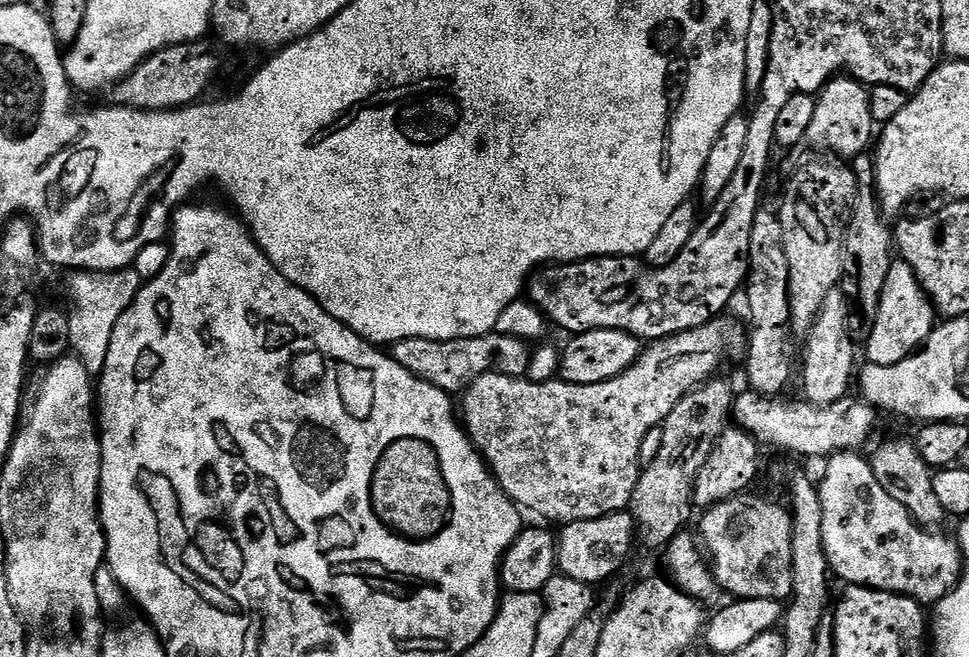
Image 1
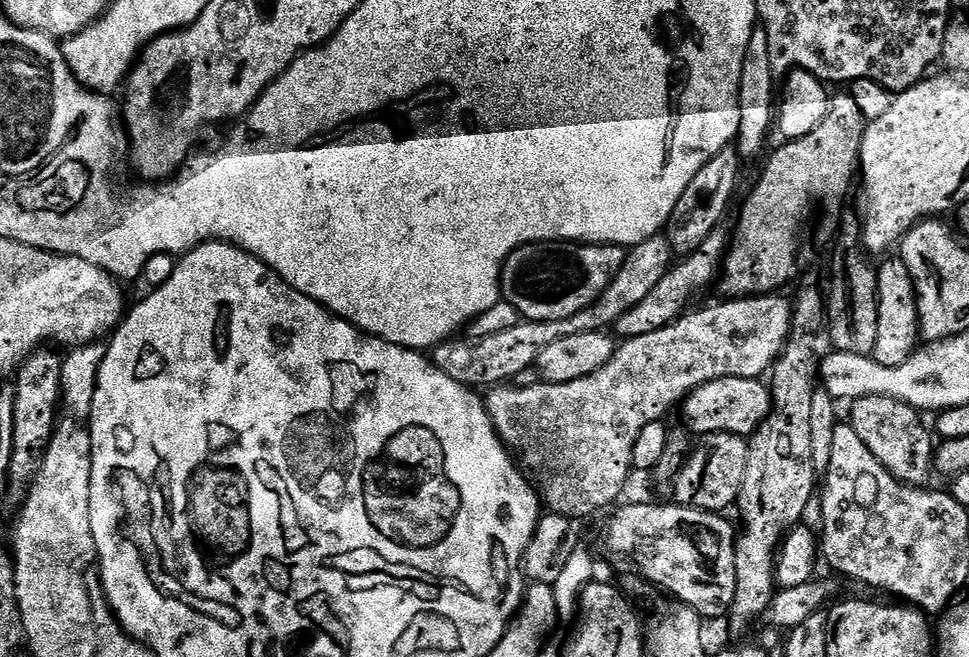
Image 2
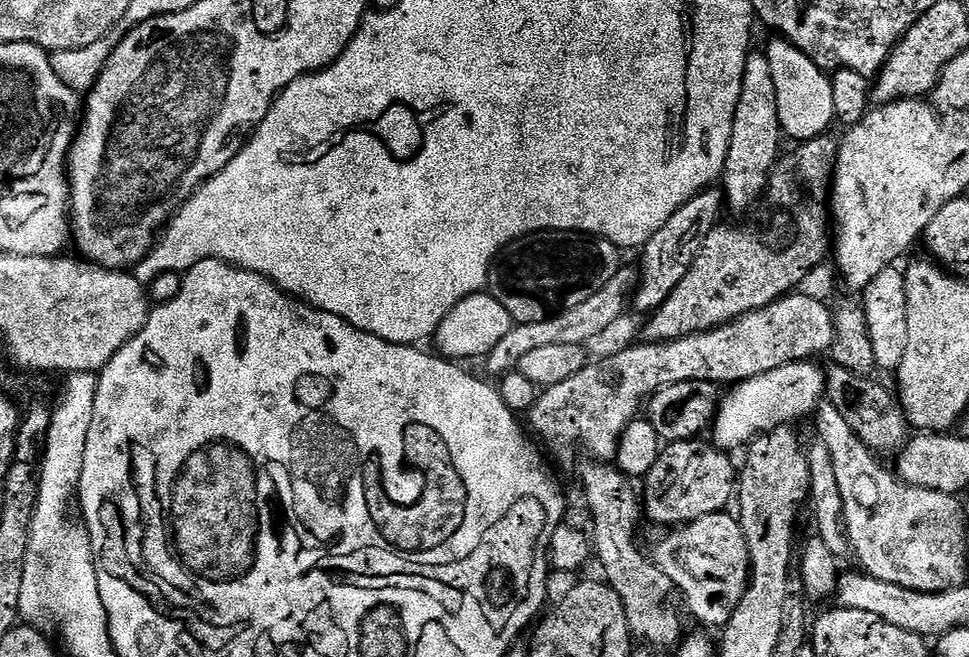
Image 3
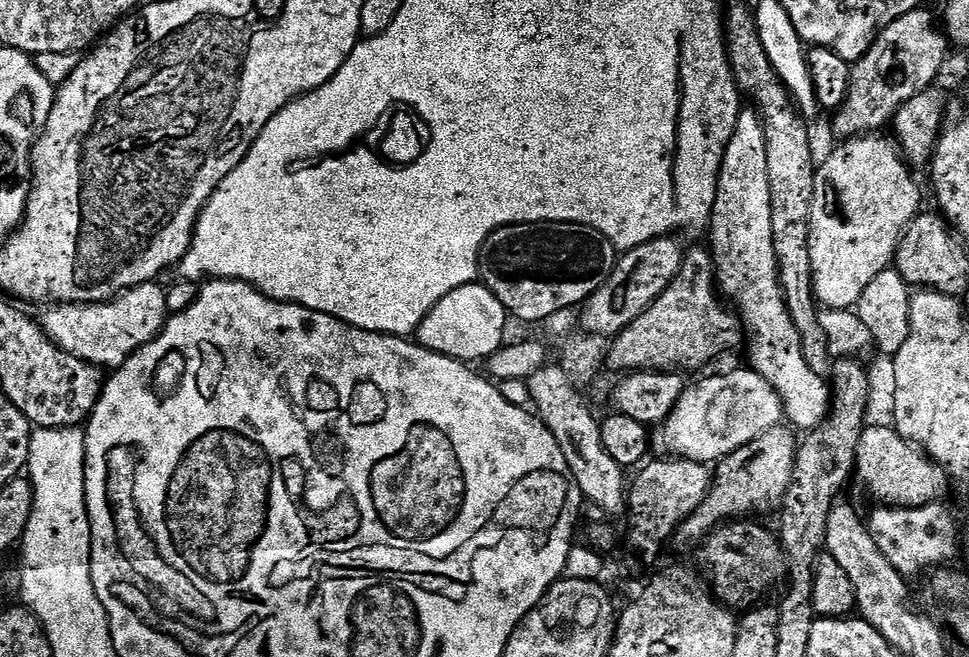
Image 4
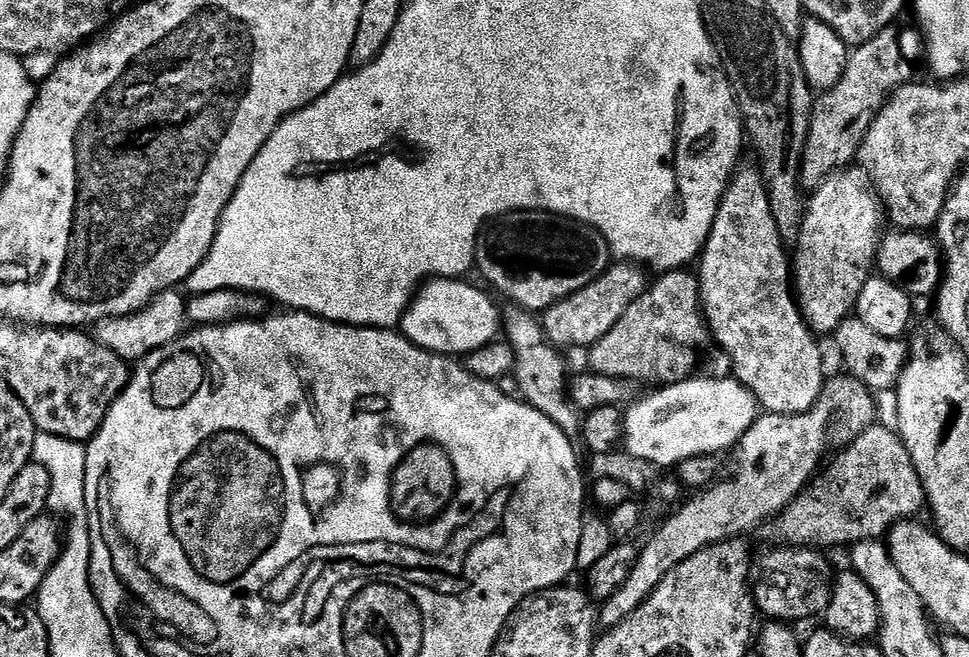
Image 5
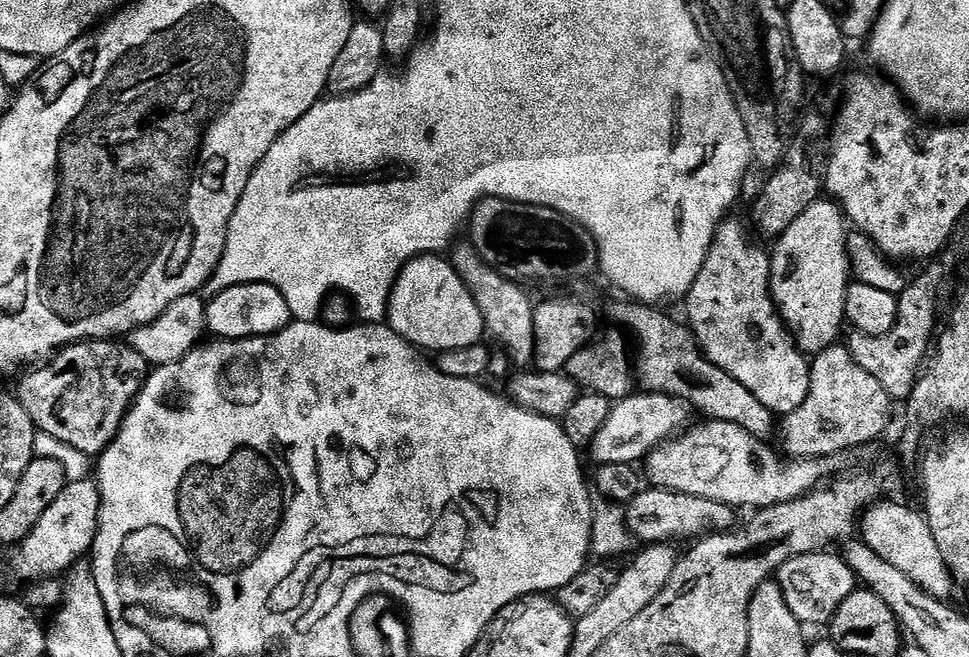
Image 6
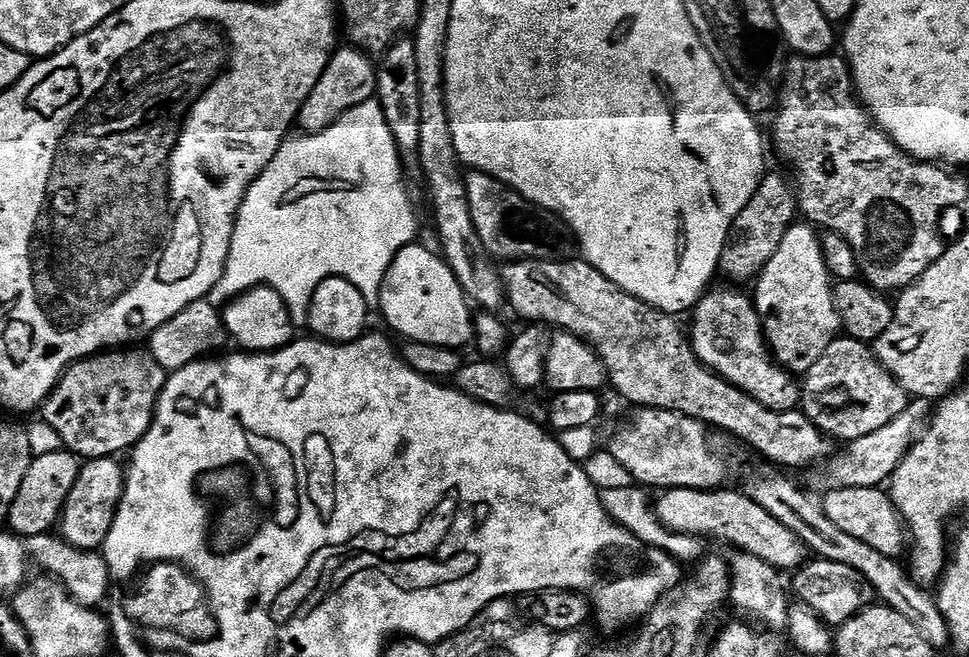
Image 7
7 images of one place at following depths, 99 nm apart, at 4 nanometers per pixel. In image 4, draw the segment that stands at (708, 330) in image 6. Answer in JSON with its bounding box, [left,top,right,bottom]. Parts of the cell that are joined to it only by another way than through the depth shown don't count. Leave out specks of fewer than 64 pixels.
[710,107,830,430]

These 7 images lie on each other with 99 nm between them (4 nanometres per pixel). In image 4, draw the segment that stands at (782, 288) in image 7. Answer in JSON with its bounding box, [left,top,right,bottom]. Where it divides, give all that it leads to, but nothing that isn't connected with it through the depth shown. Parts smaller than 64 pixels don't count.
[810,134,922,309]

